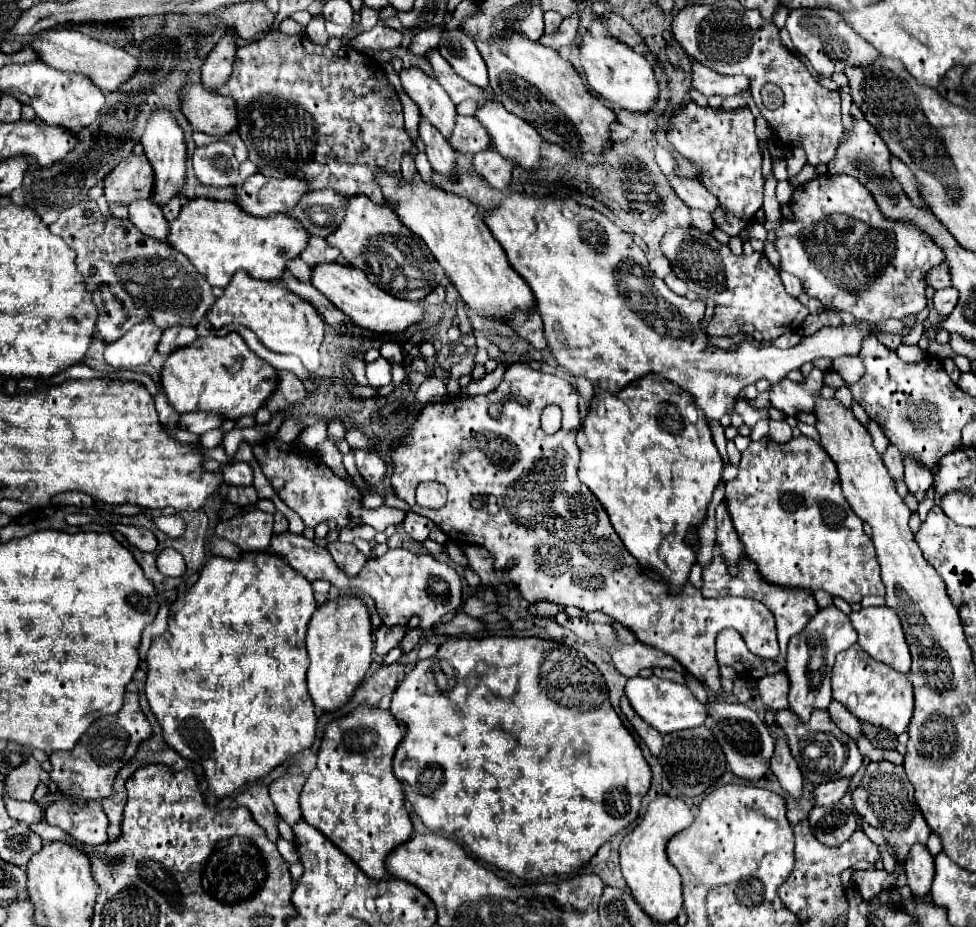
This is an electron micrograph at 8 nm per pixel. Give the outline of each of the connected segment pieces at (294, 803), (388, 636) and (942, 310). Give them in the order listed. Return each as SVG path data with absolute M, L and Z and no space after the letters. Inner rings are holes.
M287 774L269 786L269 794L275 804L275 810L289 826L293 826L301 818L299 794L301 794L305 778L307 778L305 774L297 774L297 776Z
M381 624L377 630L375 630L375 654L379 656L385 656L391 648L395 648L405 636L405 626L385 626Z
M943 288L943 290L935 290L933 296L933 306L939 314L951 314L951 310L957 304L957 290L955 288Z

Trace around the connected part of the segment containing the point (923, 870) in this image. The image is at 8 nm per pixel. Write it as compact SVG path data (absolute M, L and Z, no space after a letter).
M925 844L911 846L909 856L905 860L905 872L907 872L907 884L913 890L917 898L923 898L931 890L933 882L933 856L927 850Z

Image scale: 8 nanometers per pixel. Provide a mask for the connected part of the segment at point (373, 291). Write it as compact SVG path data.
M337 260L319 262L317 266L311 266L311 284L321 294L325 294L355 324L359 324L361 328L375 330L379 334L403 334L403 330L407 330L411 324L419 324L425 314L423 306L419 306L417 302L407 302L391 296L389 292L371 284L361 270L353 266L345 266Z

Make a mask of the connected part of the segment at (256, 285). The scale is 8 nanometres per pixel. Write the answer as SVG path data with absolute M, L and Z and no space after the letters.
M239 270L225 288L225 294L217 298L211 310L207 312L207 320L215 330L227 324L243 324L245 328L255 332L259 342L271 352L299 356L309 372L317 372L321 366L319 346L323 340L325 322L307 300L299 298L281 284L255 280L245 270Z

